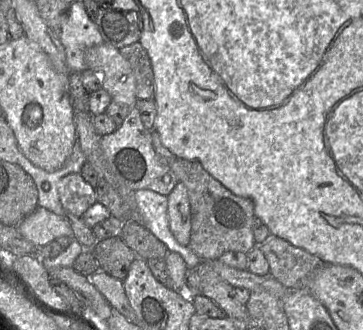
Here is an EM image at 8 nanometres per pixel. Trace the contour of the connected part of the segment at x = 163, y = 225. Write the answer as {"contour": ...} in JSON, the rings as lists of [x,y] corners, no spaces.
{"contour":[[[147,189],[135,191],[141,223],[163,242],[170,252],[182,256],[189,268],[197,269],[202,261],[189,246],[182,246],[175,239],[169,226],[168,196]]]}

